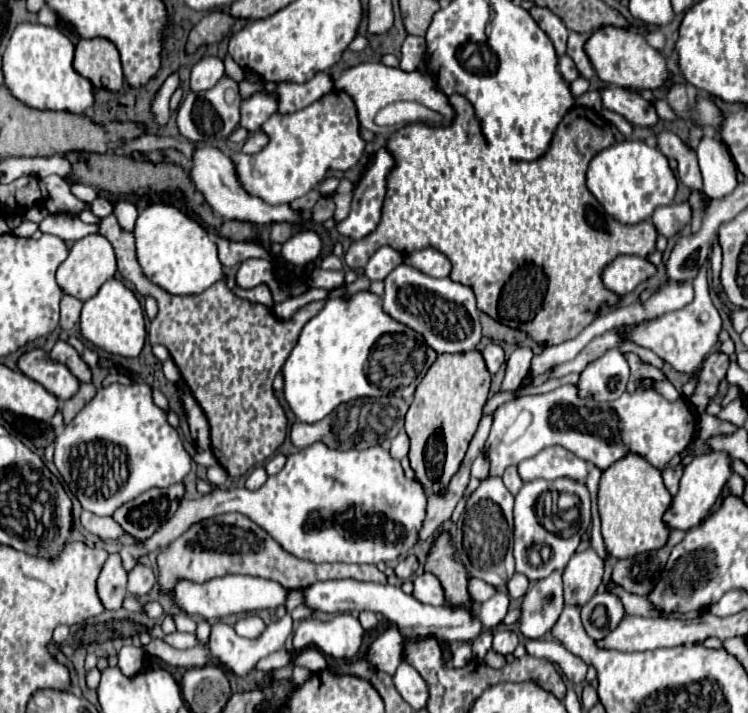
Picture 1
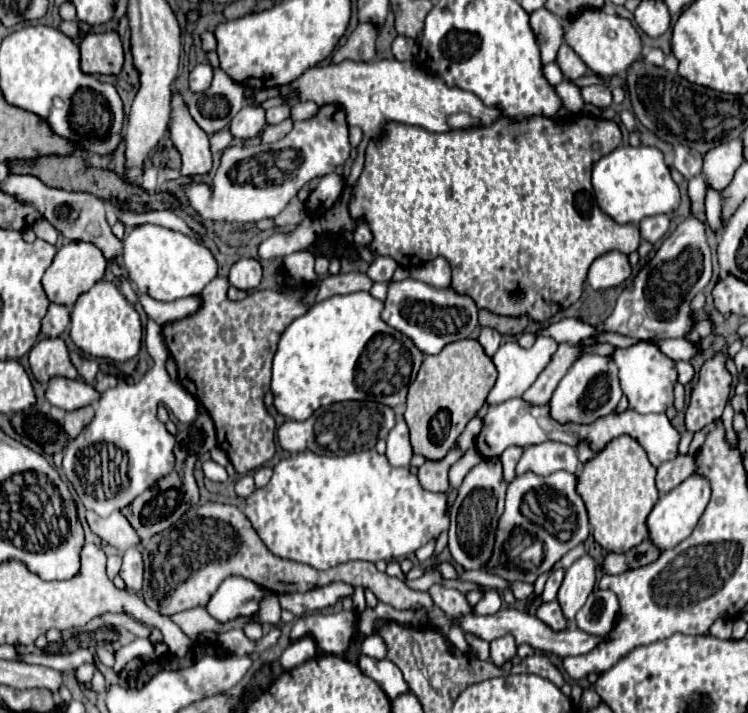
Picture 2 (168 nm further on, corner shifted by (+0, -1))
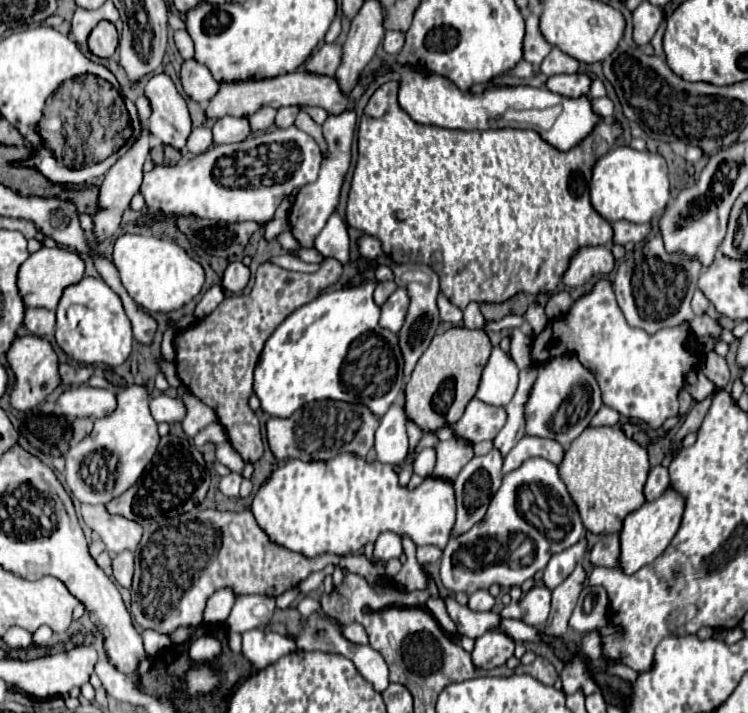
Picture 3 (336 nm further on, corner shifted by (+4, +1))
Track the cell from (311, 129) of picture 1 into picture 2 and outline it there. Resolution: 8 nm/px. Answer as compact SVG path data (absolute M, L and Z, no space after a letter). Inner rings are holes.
M325 104L309 120L293 120L293 130L279 142L267 146L229 146L221 156L221 164L213 178L213 188L205 184L189 184L187 198L191 206L207 220L227 222L259 222L277 216L297 192L317 176L335 172L351 154L349 126L343 106ZM283 150L295 150L293 160L279 160Z

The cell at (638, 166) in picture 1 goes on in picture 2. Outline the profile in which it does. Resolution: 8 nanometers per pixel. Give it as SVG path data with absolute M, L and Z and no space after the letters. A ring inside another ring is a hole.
M619 146L611 154L603 156L595 166L593 166L593 192L597 198L599 208L609 214L615 222L619 224L639 224L639 220L647 216L657 216L657 214L669 214L677 210L679 206L679 188L673 182L669 168L663 160L663 154L655 146Z

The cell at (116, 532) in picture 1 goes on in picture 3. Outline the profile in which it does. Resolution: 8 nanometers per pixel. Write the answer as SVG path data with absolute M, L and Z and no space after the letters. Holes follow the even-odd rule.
M81 504L81 516L85 524L105 542L109 554L119 554L123 550L133 552L141 542L143 528L123 516L109 514L103 504Z

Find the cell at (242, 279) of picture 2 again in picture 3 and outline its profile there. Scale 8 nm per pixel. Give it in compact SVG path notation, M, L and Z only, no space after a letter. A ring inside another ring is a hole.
M233 262L225 268L221 284L227 292L239 294L247 286L247 282L249 282L249 268L243 262Z

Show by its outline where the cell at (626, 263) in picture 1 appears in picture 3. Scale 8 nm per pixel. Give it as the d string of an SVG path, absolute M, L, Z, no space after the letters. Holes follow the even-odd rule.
M585 246L579 248L569 262L561 282L567 286L585 284L591 276L607 276L615 266L615 258L609 246Z

